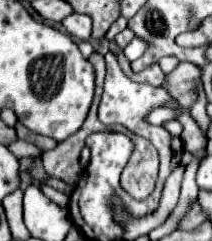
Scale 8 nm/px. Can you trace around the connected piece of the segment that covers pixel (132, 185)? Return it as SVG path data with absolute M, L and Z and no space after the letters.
M122 127L122 132L131 137L135 149L123 169L121 185L131 197L145 199L153 191L153 185L157 181L157 169L159 169L157 149L147 139L137 137L124 127Z

